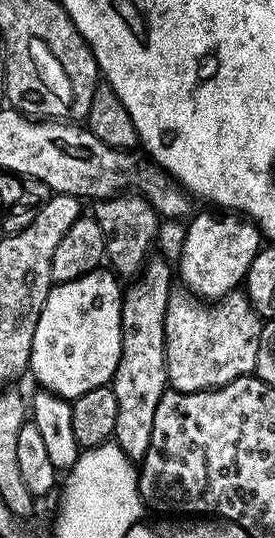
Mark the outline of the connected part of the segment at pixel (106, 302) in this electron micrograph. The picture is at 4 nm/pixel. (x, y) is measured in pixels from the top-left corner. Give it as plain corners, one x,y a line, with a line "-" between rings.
95,270
63,284
55,283
40,310
36,334
32,338
29,375
38,379
37,387
73,402
88,390
105,388
113,381
121,354
121,308
123,289
118,289
119,277
113,271

